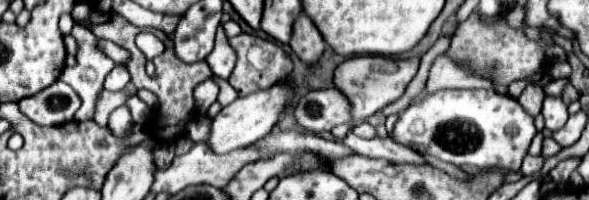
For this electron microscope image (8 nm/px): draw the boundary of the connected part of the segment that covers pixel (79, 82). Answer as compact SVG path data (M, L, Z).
M75 24L71 36L77 42L77 66L65 68L61 72L61 80L77 90L77 94L83 98L81 108L77 110L77 120L91 120L95 112L95 98L97 92L103 90L105 76L115 68L115 62L109 60L109 56L97 46L97 36Z

